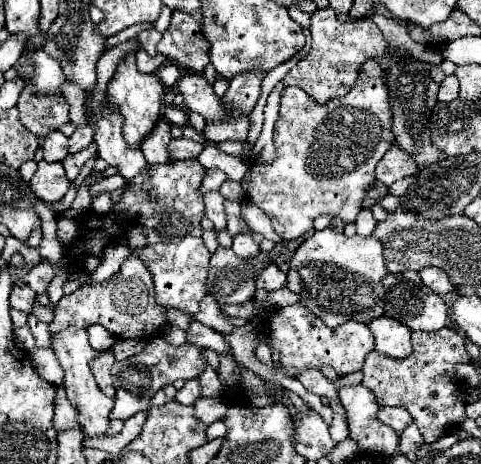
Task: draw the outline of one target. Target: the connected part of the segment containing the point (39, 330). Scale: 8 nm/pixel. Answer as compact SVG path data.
M29 314L29 328L35 336L37 346L49 346L49 326L45 322L41 322L35 314Z

